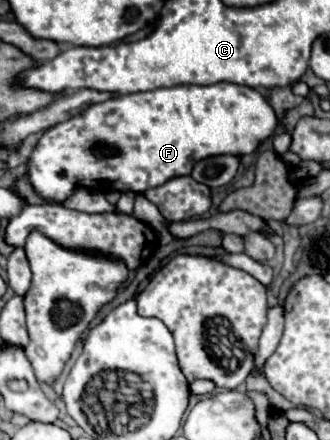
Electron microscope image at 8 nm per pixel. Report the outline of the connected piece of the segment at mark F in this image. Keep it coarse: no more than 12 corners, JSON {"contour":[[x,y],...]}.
{"contour":[[219,82],[135,92],[49,128],[35,192],[143,194],[255,152],[275,110]]}

